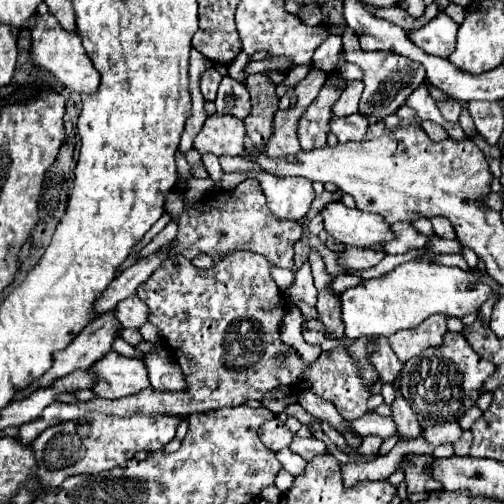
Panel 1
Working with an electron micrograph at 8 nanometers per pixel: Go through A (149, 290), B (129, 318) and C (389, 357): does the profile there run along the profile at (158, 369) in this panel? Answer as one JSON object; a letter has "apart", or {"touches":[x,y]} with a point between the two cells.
{"A":{"touches":[181,371]},"B":"apart","C":"apart"}

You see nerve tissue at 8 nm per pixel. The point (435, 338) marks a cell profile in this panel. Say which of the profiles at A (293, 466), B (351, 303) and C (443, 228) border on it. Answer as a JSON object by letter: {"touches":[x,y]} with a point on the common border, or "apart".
{"A":"apart","B":{"touches":[419,324]},"C":"apart"}

